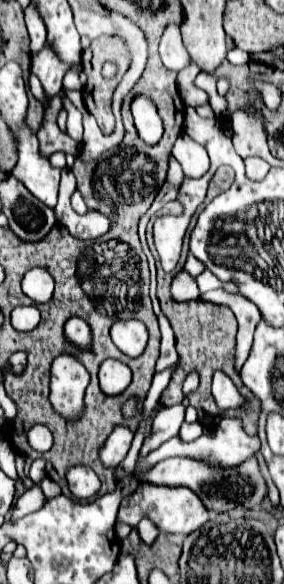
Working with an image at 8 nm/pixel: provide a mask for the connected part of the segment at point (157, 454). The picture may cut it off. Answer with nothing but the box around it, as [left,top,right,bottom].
[134,418,260,477]

